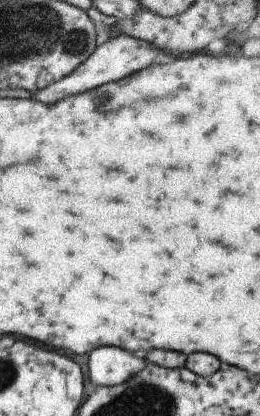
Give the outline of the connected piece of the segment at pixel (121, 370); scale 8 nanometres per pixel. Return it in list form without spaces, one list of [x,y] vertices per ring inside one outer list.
[[[97,347],[87,359],[87,375],[96,386],[119,385],[147,364],[143,358],[119,347]]]

